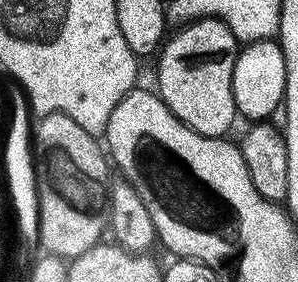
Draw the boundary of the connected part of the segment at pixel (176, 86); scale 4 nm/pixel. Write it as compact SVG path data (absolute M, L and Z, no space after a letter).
M215 17L191 20L186 28L179 29L174 36L172 33L161 45L159 55L155 60L157 63L157 85L155 88L161 101L191 130L204 136L224 137L228 133L225 131L232 126L233 119L238 119L239 116L233 93L233 75L235 74L239 41L222 20Z

